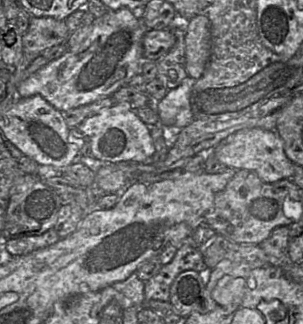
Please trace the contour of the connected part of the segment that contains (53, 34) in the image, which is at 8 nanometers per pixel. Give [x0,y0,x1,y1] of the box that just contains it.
[22,17,70,54]

